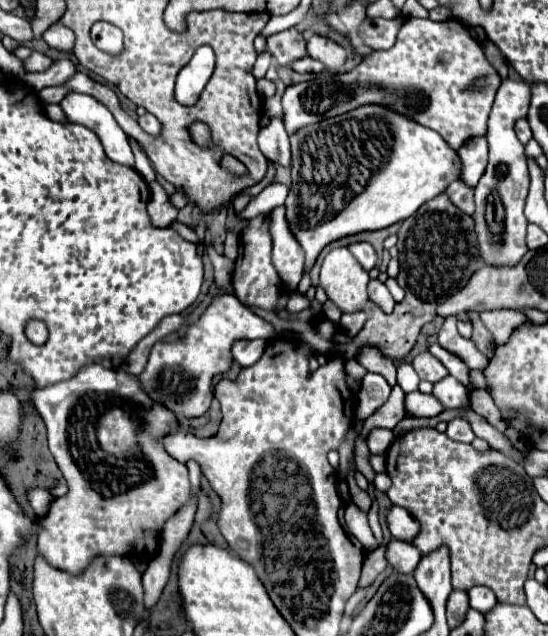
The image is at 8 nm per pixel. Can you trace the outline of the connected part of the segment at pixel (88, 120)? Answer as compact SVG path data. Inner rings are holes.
M69 93L61 101L61 109L69 123L89 127L101 139L109 159L134 168L135 159L127 135L123 133L123 129L119 129L117 121L113 119L107 107L103 107L97 99L89 95Z

